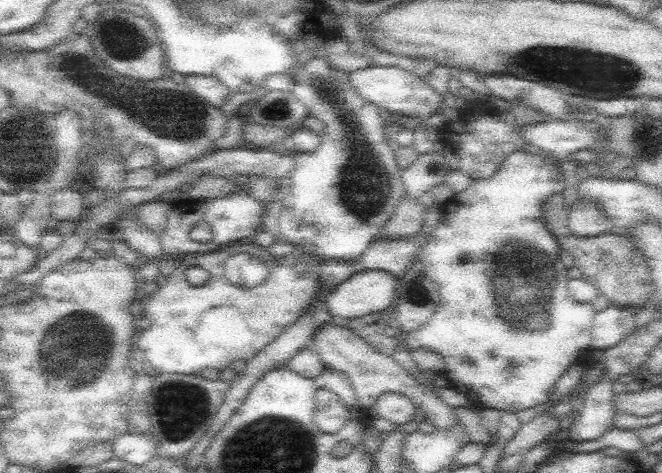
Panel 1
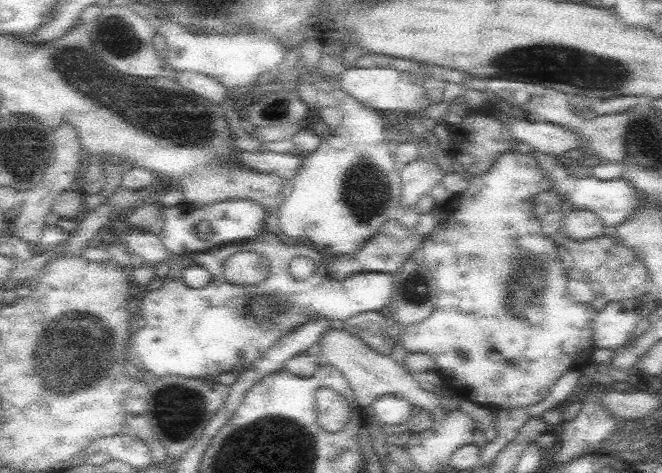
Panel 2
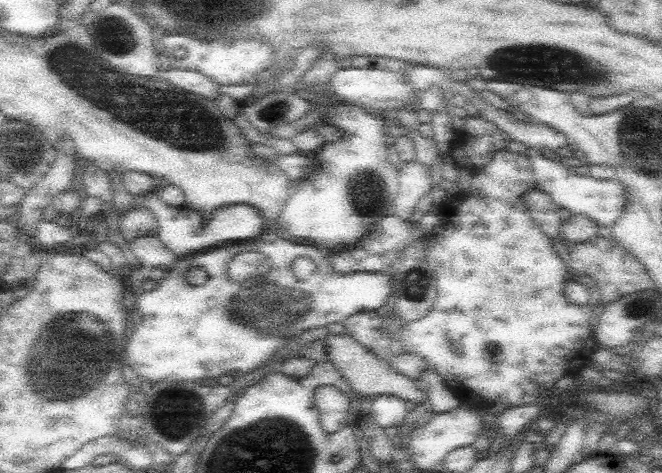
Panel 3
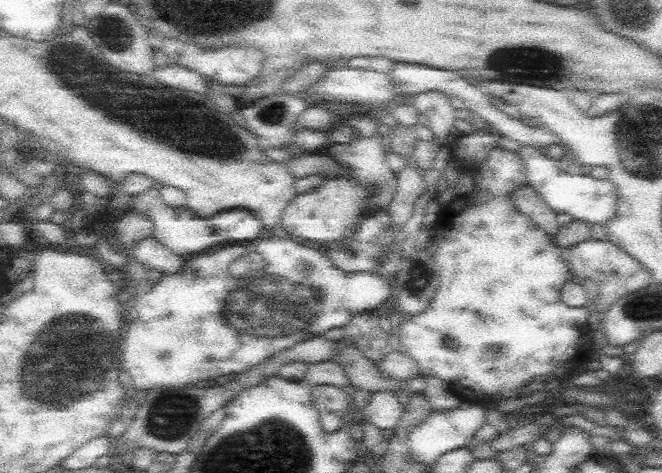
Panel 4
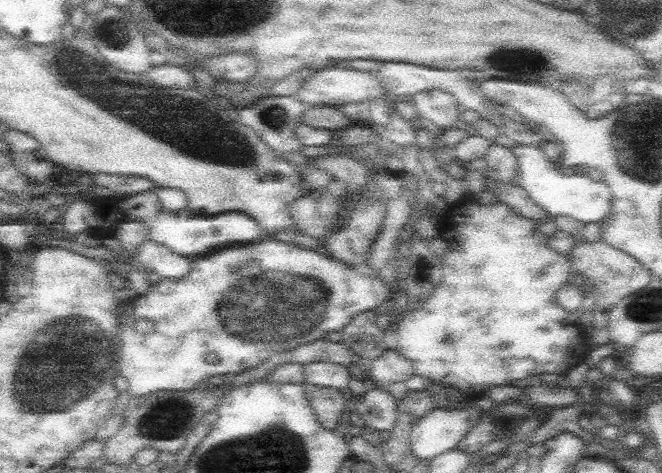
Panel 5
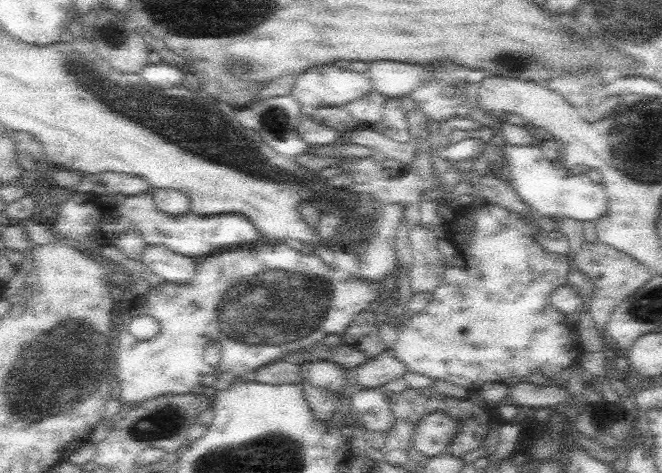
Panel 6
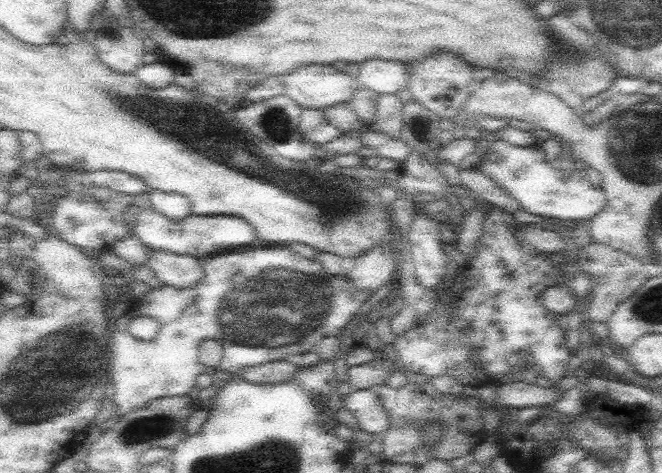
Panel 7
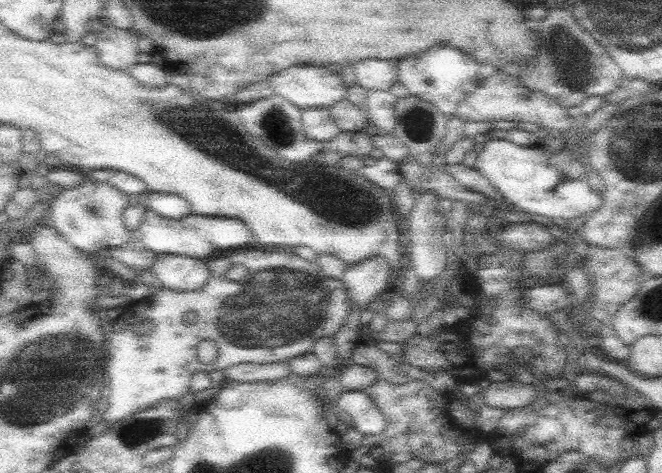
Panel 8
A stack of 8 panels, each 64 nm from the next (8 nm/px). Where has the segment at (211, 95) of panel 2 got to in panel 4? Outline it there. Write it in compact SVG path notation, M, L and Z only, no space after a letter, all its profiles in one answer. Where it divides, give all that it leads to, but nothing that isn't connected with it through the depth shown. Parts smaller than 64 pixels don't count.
M179 64L175 66L165 66L159 70L153 70L151 76L163 84L165 88L179 88L179 90L187 90L187 92L197 92L197 94L207 94L207 88L211 86L211 82L205 82L199 72L181 68Z

